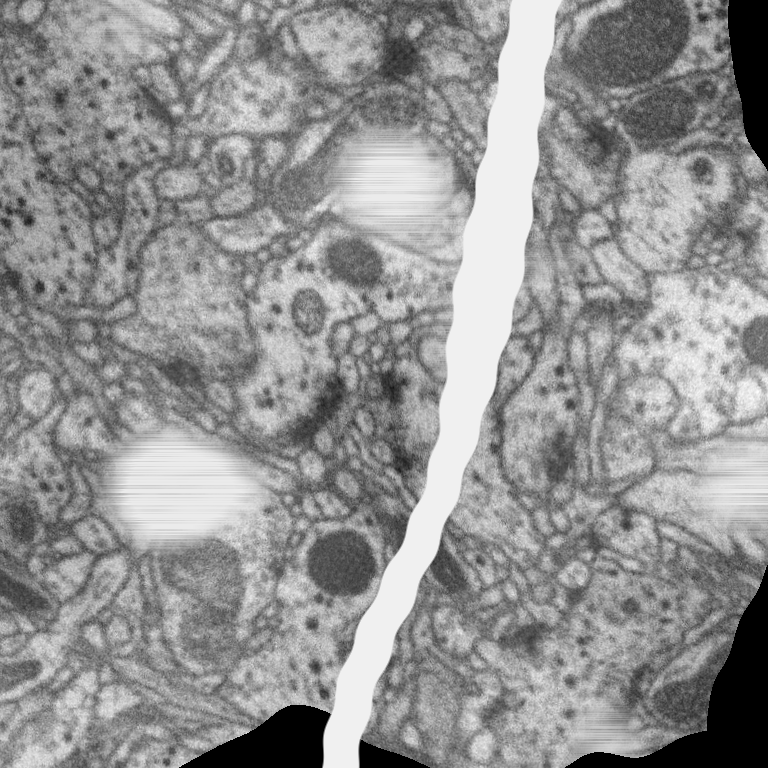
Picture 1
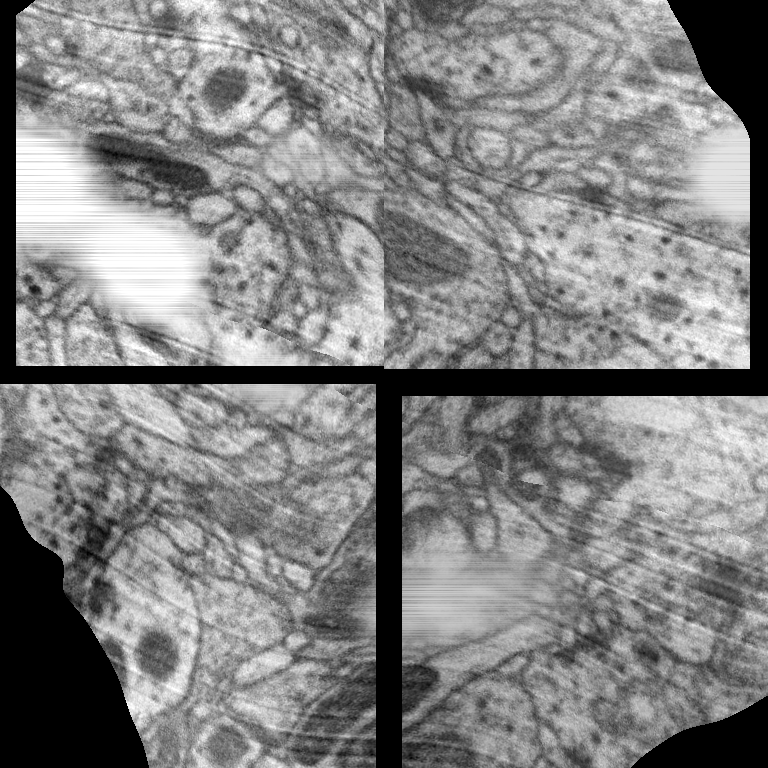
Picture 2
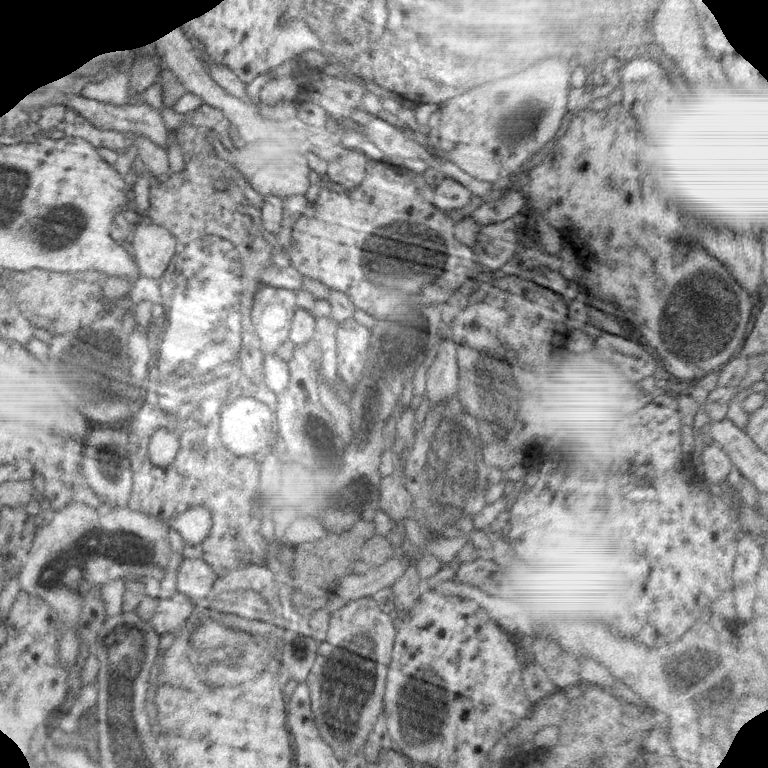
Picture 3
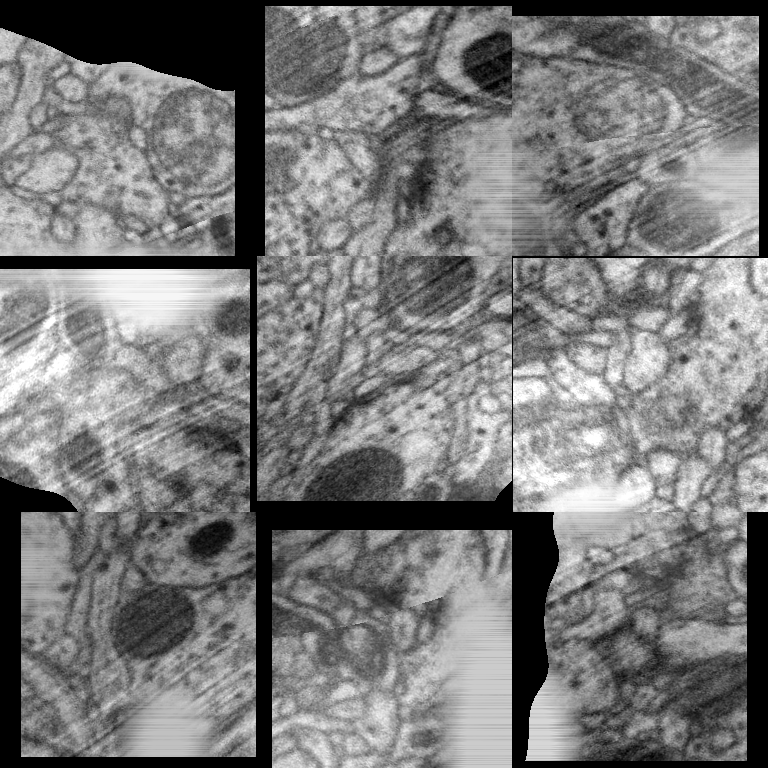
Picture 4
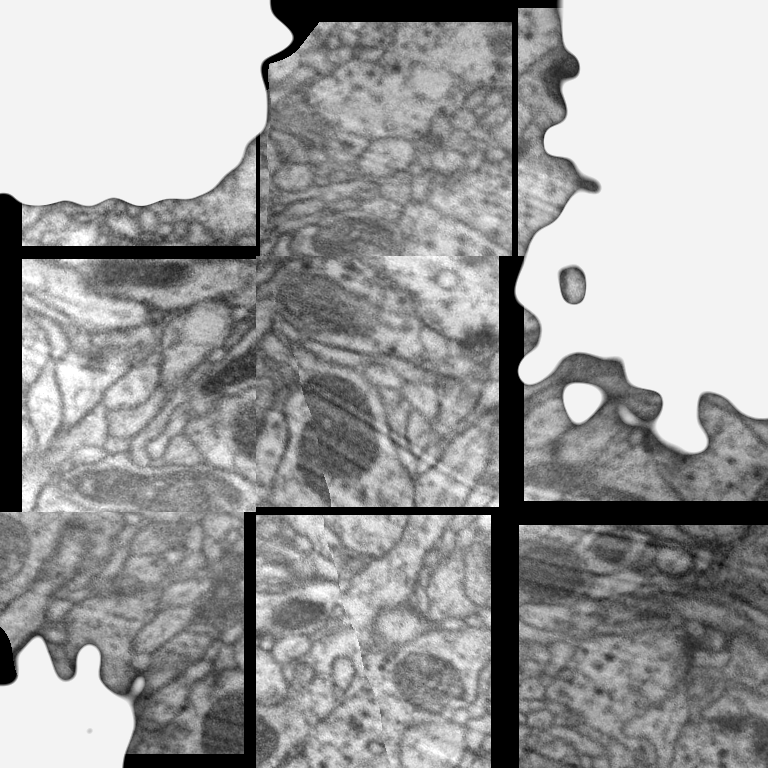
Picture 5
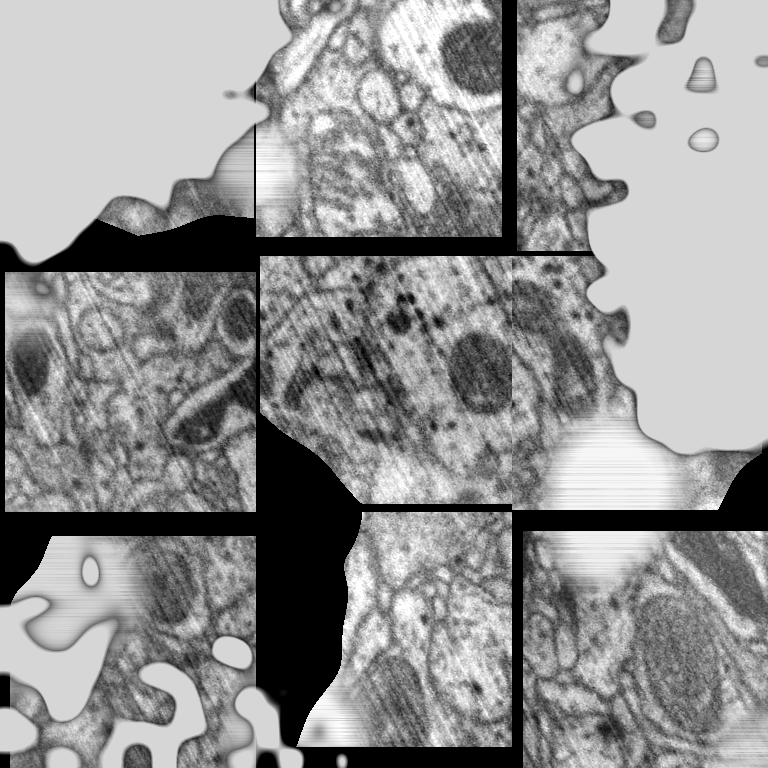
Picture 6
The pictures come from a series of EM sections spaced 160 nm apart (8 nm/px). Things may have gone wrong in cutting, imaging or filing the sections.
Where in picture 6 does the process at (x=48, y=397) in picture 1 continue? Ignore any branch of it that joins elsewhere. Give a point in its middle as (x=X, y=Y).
(x=586, y=749)

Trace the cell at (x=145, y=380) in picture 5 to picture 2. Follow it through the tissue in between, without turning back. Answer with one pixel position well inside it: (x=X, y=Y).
(x=211, y=208)

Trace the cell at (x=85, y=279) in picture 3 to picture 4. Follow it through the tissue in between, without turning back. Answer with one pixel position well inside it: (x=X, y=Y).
(x=572, y=278)

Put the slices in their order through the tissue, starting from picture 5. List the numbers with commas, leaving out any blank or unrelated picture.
5, 4, 3, 6, 2, 1

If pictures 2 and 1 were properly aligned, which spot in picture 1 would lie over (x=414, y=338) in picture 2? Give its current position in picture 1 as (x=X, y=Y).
(x=254, y=254)

